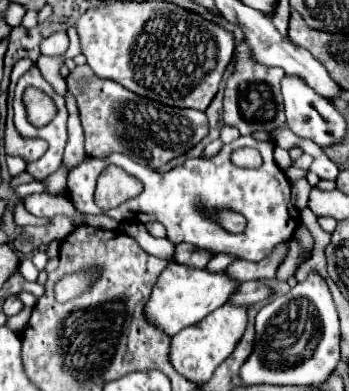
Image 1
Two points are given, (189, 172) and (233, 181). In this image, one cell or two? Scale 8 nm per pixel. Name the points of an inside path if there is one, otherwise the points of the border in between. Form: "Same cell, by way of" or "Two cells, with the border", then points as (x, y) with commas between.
Same cell, by way of (208, 186)

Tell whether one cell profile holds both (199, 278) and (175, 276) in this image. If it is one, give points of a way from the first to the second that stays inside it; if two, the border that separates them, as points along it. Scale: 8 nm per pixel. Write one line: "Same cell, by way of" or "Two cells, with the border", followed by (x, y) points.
Same cell, by way of (176, 282)

